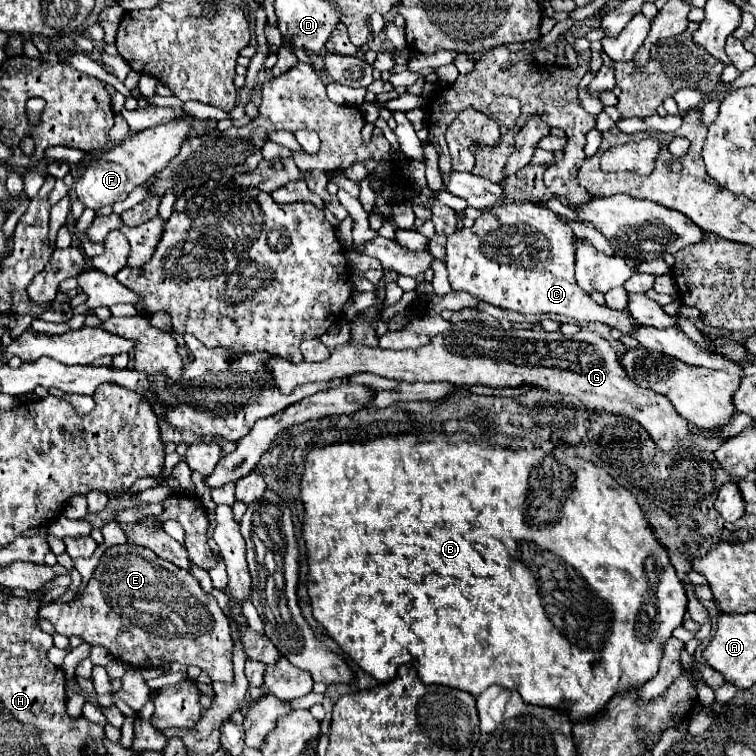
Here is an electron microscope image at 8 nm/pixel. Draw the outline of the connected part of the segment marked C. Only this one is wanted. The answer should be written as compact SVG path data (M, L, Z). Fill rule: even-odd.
M507 201L483 211L471 229L457 229L447 237L447 273L455 291L467 291L495 307L523 315L565 315L573 321L599 321L623 333L633 333L639 323L629 311L597 305L575 283L575 235L543 203Z

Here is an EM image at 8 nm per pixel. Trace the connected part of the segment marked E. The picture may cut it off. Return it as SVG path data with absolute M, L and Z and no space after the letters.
M121 543L109 547L103 555L99 565L93 571L93 577L85 585L81 597L59 603L47 601L39 609L39 619L47 619L53 623L55 631L65 637L79 635L89 645L105 647L115 659L135 667L135 669L151 669L161 667L167 663L181 663L185 667L195 665L205 671L211 681L231 683L233 681L233 663L231 663L231 629L229 619L217 605L211 593L205 593L197 579L191 577L185 569L171 565L171 561L163 561L151 549Z

